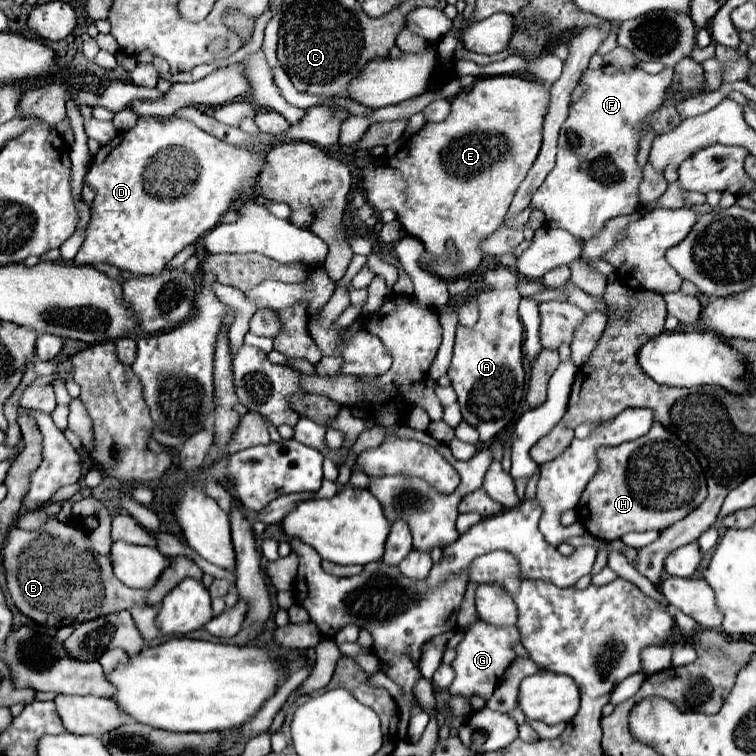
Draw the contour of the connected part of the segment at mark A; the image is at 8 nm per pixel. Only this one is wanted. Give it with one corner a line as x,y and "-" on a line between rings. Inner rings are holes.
497,265
483,275
483,283
485,285
477,295
481,311
479,321
473,327
457,325
455,351
447,375
459,397
463,421
479,431
481,443
489,443
517,413
523,397
525,371
521,355
523,325
517,315
517,305
521,301
517,291
519,273
511,271
511,267

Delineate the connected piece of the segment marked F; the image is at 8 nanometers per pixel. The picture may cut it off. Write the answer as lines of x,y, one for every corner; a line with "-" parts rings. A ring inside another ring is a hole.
607,65
597,71
593,69
583,71
581,81
587,87
587,93
583,95
583,99
579,99
579,103
571,103
569,117
563,123
559,135
557,165
547,175
543,185
533,193
529,203
529,207
543,211
547,227
565,229
577,239
579,245
585,245
607,225
607,221
619,215
631,215
639,209
639,185
643,181
643,171
637,165
639,133
643,129
643,121
647,121
647,117
653,111
657,111
659,105
663,105
667,87
671,85
671,77
673,77
671,69
651,75
639,67
623,71
613,65
-
615,175
619,175
619,181
613,181

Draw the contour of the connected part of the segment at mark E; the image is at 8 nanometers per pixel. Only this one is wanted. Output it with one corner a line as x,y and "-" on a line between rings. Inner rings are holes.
497,75
497,77
481,77
477,79
477,83
465,91
461,91
459,95
453,97
451,101
451,113
445,121
441,123
427,123
415,137
411,137
393,157
377,157
377,159
371,159
369,165
363,169
363,187
365,187
365,199
371,207
375,207
375,211
385,211
385,209
393,209
397,213
397,219
399,223
403,225
403,229
417,237
425,249
429,253
433,253
437,257
435,263
431,265
423,265
425,269
437,273
439,277
443,279
459,279
459,277
465,277
467,273
475,271
477,265
481,263
483,259
483,253
479,249
479,243
491,235
495,229
501,227
503,219
505,219
505,213
511,205
511,199
515,195
515,189
519,187
519,183
523,181
523,177
527,175
527,171
531,169
535,157
539,155
539,145
541,145
541,137
543,137
543,121
545,121
545,115
547,115
547,109
549,109
549,87
543,85
541,81
529,81
529,79
523,79
523,77
511,77
511,75
-
447,241
453,241
455,243
455,249
457,249
457,257
459,261
453,263
451,257
449,257
449,249
447,249

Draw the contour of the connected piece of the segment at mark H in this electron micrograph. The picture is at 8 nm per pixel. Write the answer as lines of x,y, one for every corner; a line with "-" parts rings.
661,423
635,441
619,447
599,447
599,469
587,483
577,519
597,539
615,541
631,531
663,531
675,521
687,517
705,497
705,473
687,445

